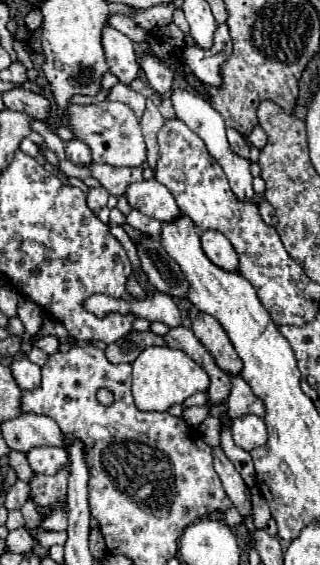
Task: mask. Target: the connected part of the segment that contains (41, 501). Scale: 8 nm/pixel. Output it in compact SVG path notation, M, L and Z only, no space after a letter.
M69 463L65 467L61 467L55 475L33 475L29 481L29 489L31 489L31 499L35 503L35 507L39 511L43 509L65 509L67 511L67 503L65 503L65 495L67 495L67 479L69 479Z

